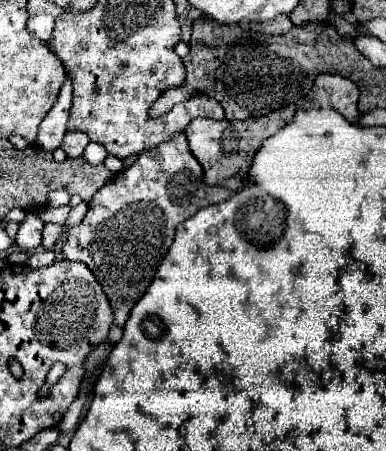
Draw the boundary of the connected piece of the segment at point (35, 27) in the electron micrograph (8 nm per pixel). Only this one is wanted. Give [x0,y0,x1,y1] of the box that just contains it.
[27,16,55,40]

